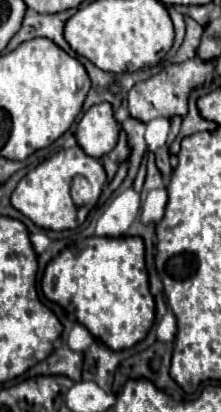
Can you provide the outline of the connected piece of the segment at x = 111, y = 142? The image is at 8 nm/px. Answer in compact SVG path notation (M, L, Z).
M99 103L85 111L77 125L75 137L91 157L99 159L109 153L119 139L119 123L113 117L113 107L109 103Z

